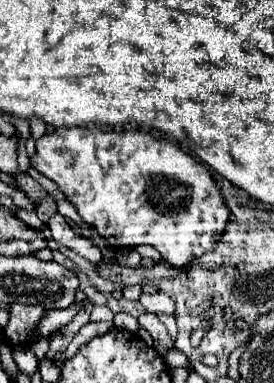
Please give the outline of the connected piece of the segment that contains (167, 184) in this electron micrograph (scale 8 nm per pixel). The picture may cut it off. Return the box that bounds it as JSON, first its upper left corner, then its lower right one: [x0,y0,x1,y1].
[31,126,229,268]

